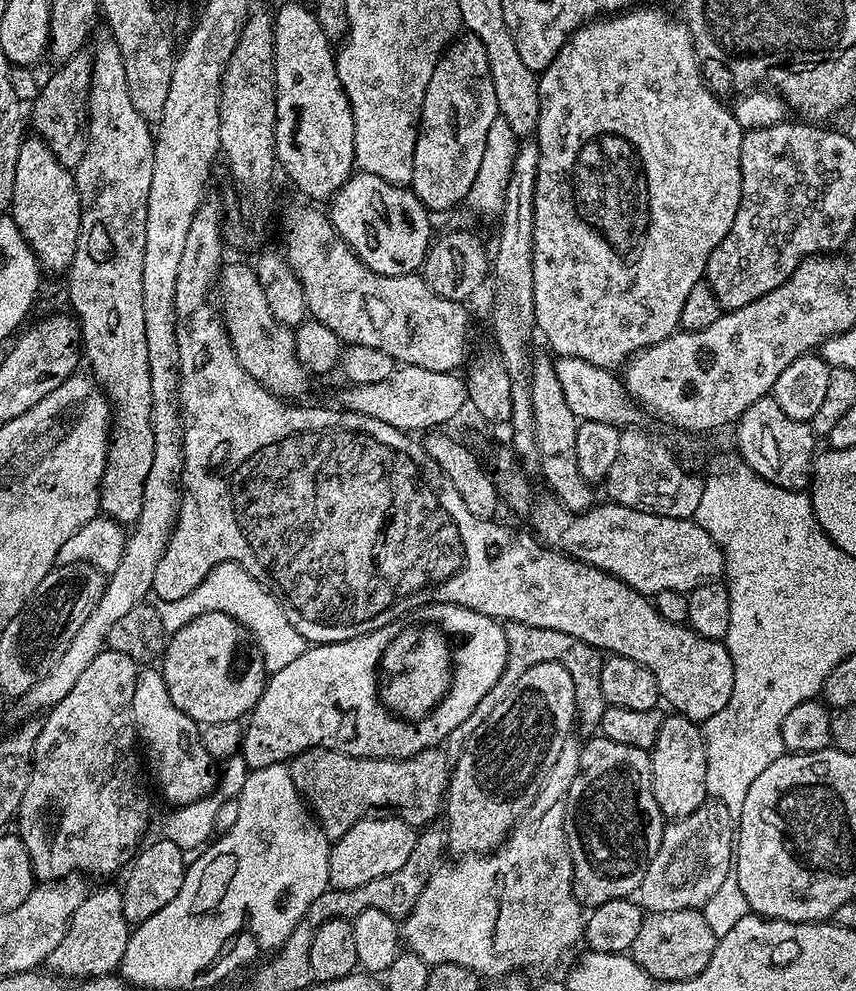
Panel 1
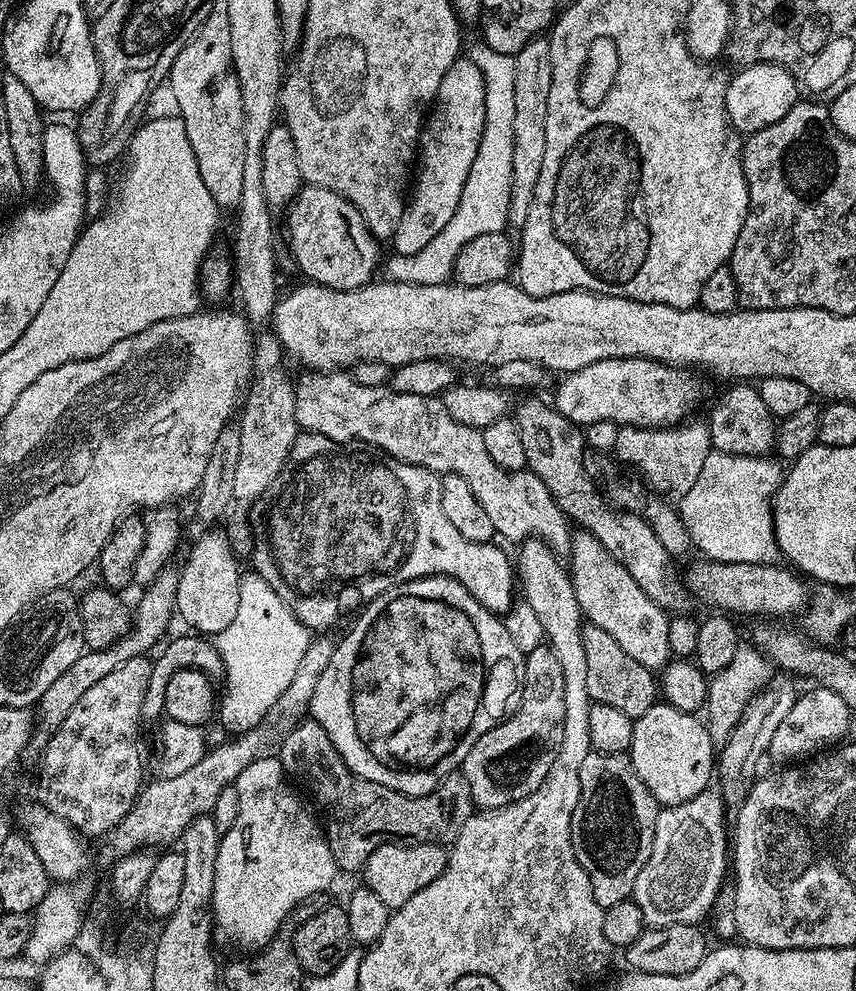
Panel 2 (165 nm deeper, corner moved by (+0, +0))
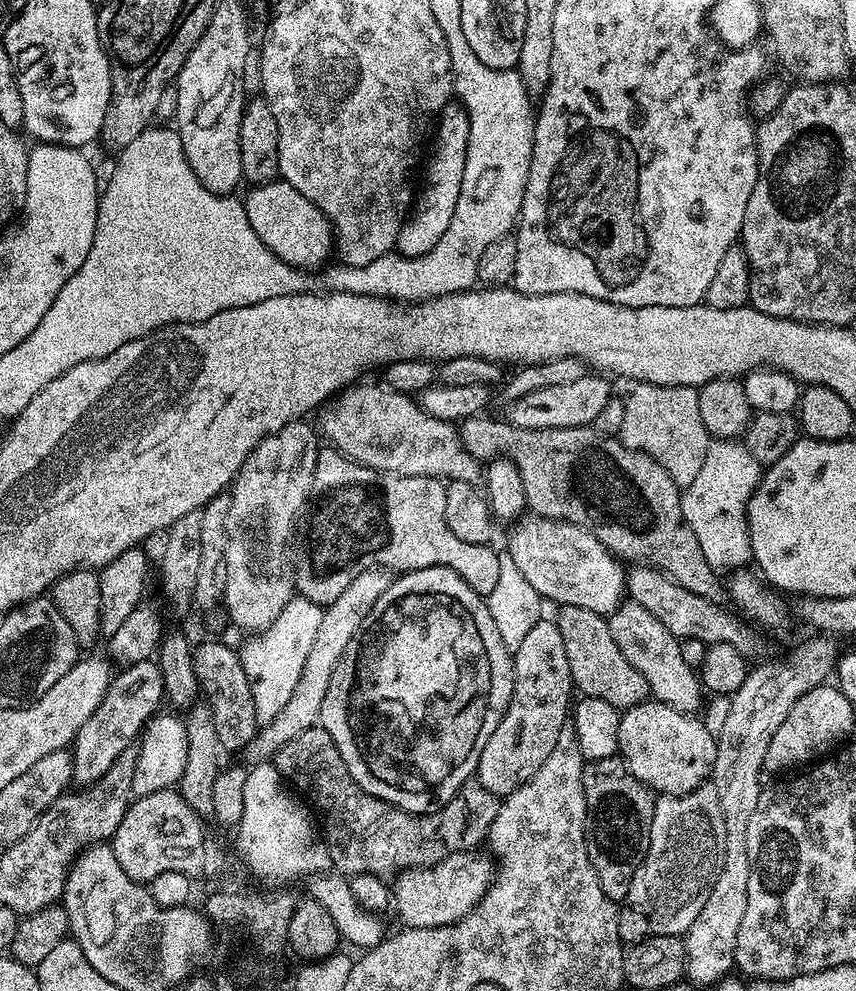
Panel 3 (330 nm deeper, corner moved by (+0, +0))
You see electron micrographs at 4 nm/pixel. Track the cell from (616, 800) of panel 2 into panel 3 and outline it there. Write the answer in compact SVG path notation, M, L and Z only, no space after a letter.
M619 755L587 761L582 786L588 819L588 825L584 827L584 841L590 854L590 866L594 866L598 886L602 886L602 894L606 894L606 898L627 901L630 882L636 867L644 861L650 842L650 826L656 809L654 793L647 784L630 774Z

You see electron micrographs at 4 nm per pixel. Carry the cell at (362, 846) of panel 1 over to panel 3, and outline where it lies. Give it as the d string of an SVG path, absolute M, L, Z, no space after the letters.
M476 850L455 852L430 868L412 868L401 873L394 882L394 908L396 904L401 925L404 928L437 928L458 922L471 912L494 881L493 861L478 853Z

